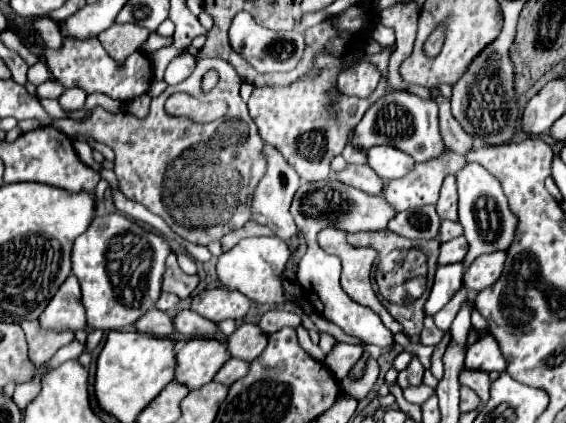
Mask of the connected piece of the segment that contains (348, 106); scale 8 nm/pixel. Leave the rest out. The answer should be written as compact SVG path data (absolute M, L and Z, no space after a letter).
M385 49L379 55L363 55L361 59L375 63L383 79L377 87L377 91L369 99L355 99L341 95L337 107L331 111L327 103L327 91L335 87L335 79L341 73L341 59L331 57L331 55L317 55L315 67L321 69L321 73L313 81L297 81L291 83L289 87L255 87L251 97L249 97L249 115L259 127L261 139L277 147L281 155L285 155L285 161L293 165L297 175L303 181L323 181L329 177L329 163L335 155L339 155L347 143L349 131L361 121L361 115L387 91L385 75L387 75L387 61L389 61L389 49Z

